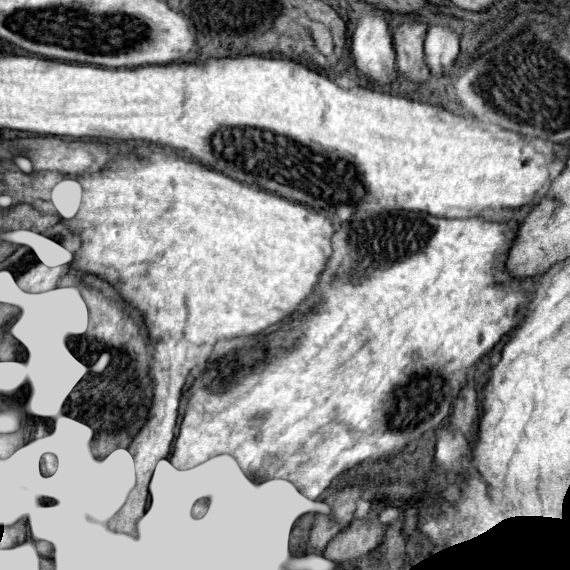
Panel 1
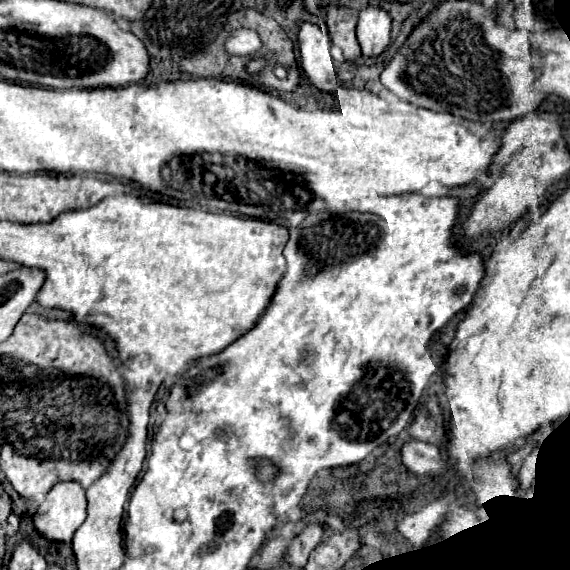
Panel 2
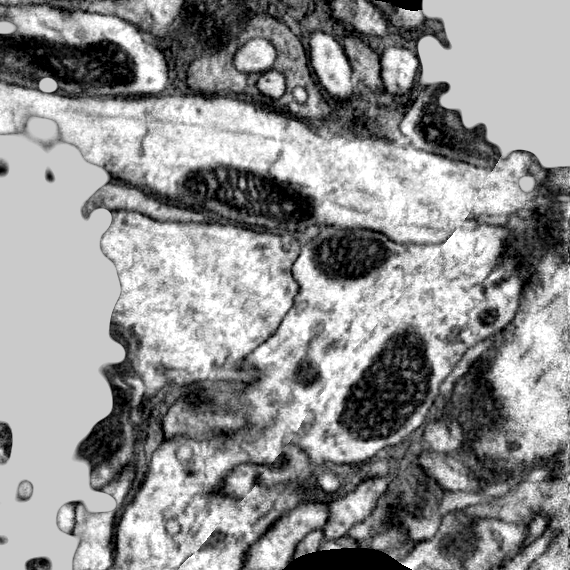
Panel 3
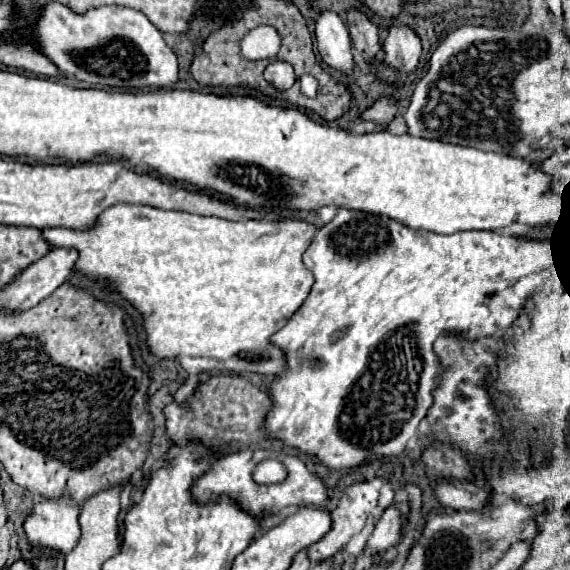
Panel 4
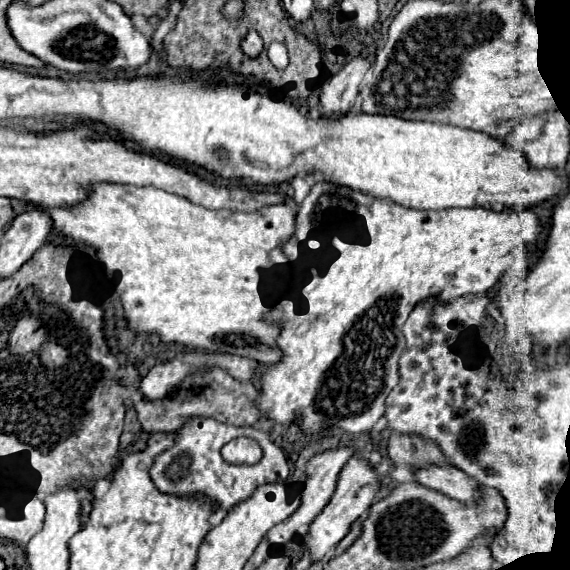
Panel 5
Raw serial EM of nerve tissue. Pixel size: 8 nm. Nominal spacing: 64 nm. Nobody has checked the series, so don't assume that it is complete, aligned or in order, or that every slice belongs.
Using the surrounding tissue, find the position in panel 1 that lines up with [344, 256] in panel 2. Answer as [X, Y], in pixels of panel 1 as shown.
[396, 251]

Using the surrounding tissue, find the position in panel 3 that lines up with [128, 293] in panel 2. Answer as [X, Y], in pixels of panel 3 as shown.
[132, 301]

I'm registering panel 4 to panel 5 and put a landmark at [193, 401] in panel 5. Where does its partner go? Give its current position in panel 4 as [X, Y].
[221, 419]

